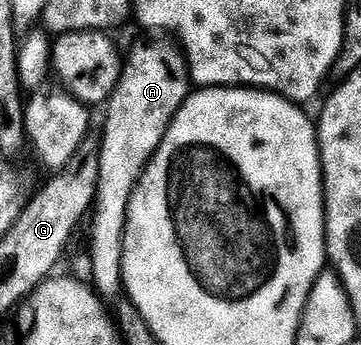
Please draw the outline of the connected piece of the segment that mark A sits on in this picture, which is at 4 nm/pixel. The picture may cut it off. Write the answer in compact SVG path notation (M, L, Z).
M171 45L136 46L125 60L122 77L104 109L106 126L102 129L102 150L96 153L99 177L92 206L94 226L90 229L88 246L92 259L92 285L103 299L123 296L122 246L126 243L126 212L130 207L130 197L151 157L160 147L178 108L192 92L186 58Z

